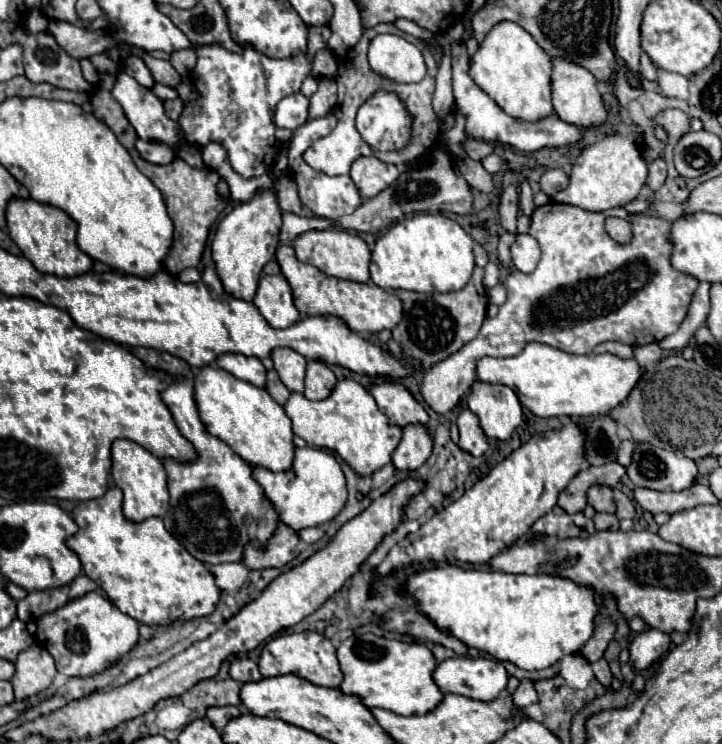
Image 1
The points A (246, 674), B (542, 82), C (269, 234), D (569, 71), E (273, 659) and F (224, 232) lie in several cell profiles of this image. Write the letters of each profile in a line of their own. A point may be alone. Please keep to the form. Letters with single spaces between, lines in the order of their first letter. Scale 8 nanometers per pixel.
A
B
C F
D
E

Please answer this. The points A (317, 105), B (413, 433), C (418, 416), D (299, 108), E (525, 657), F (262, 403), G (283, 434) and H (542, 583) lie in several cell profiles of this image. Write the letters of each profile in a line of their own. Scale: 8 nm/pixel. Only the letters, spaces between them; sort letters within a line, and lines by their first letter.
A
B
C
D
E H
F G

